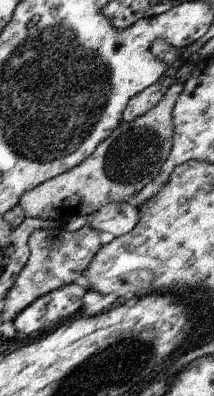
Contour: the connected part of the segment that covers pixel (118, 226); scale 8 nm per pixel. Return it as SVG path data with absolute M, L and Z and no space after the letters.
M131 201L109 202L95 215L89 217L91 227L103 233L111 233L115 238L128 234L140 220L138 206Z

